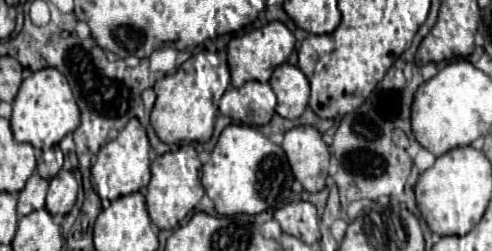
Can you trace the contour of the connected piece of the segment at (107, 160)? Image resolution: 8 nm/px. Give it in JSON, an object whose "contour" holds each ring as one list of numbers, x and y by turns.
{"contour":[[131,118,129,124,119,132,119,136,105,146,101,146,95,164,91,166,92,186,100,199,112,202,119,196,139,192,149,184,149,140,145,128,139,124,137,118]]}

